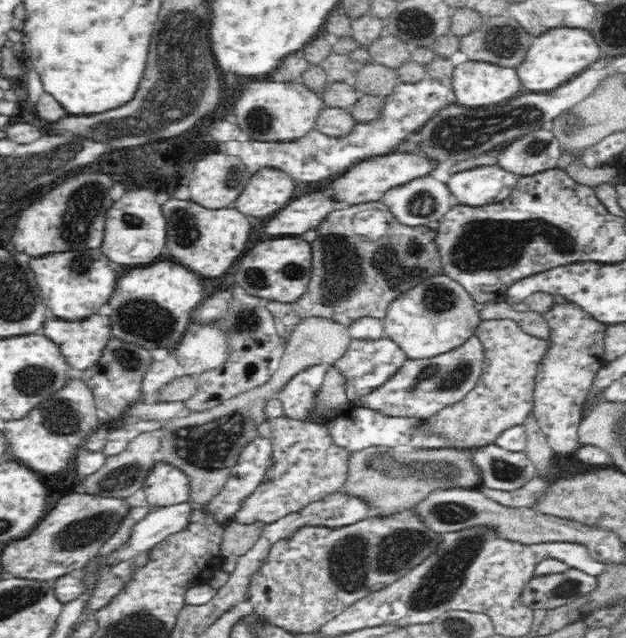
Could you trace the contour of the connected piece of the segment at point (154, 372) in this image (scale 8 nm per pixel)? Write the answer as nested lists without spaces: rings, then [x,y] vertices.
[[[165,348],[152,349],[153,358],[149,371],[142,381],[142,393],[151,393],[160,397],[160,389],[175,378],[185,376],[183,367],[178,362],[176,354]]]

